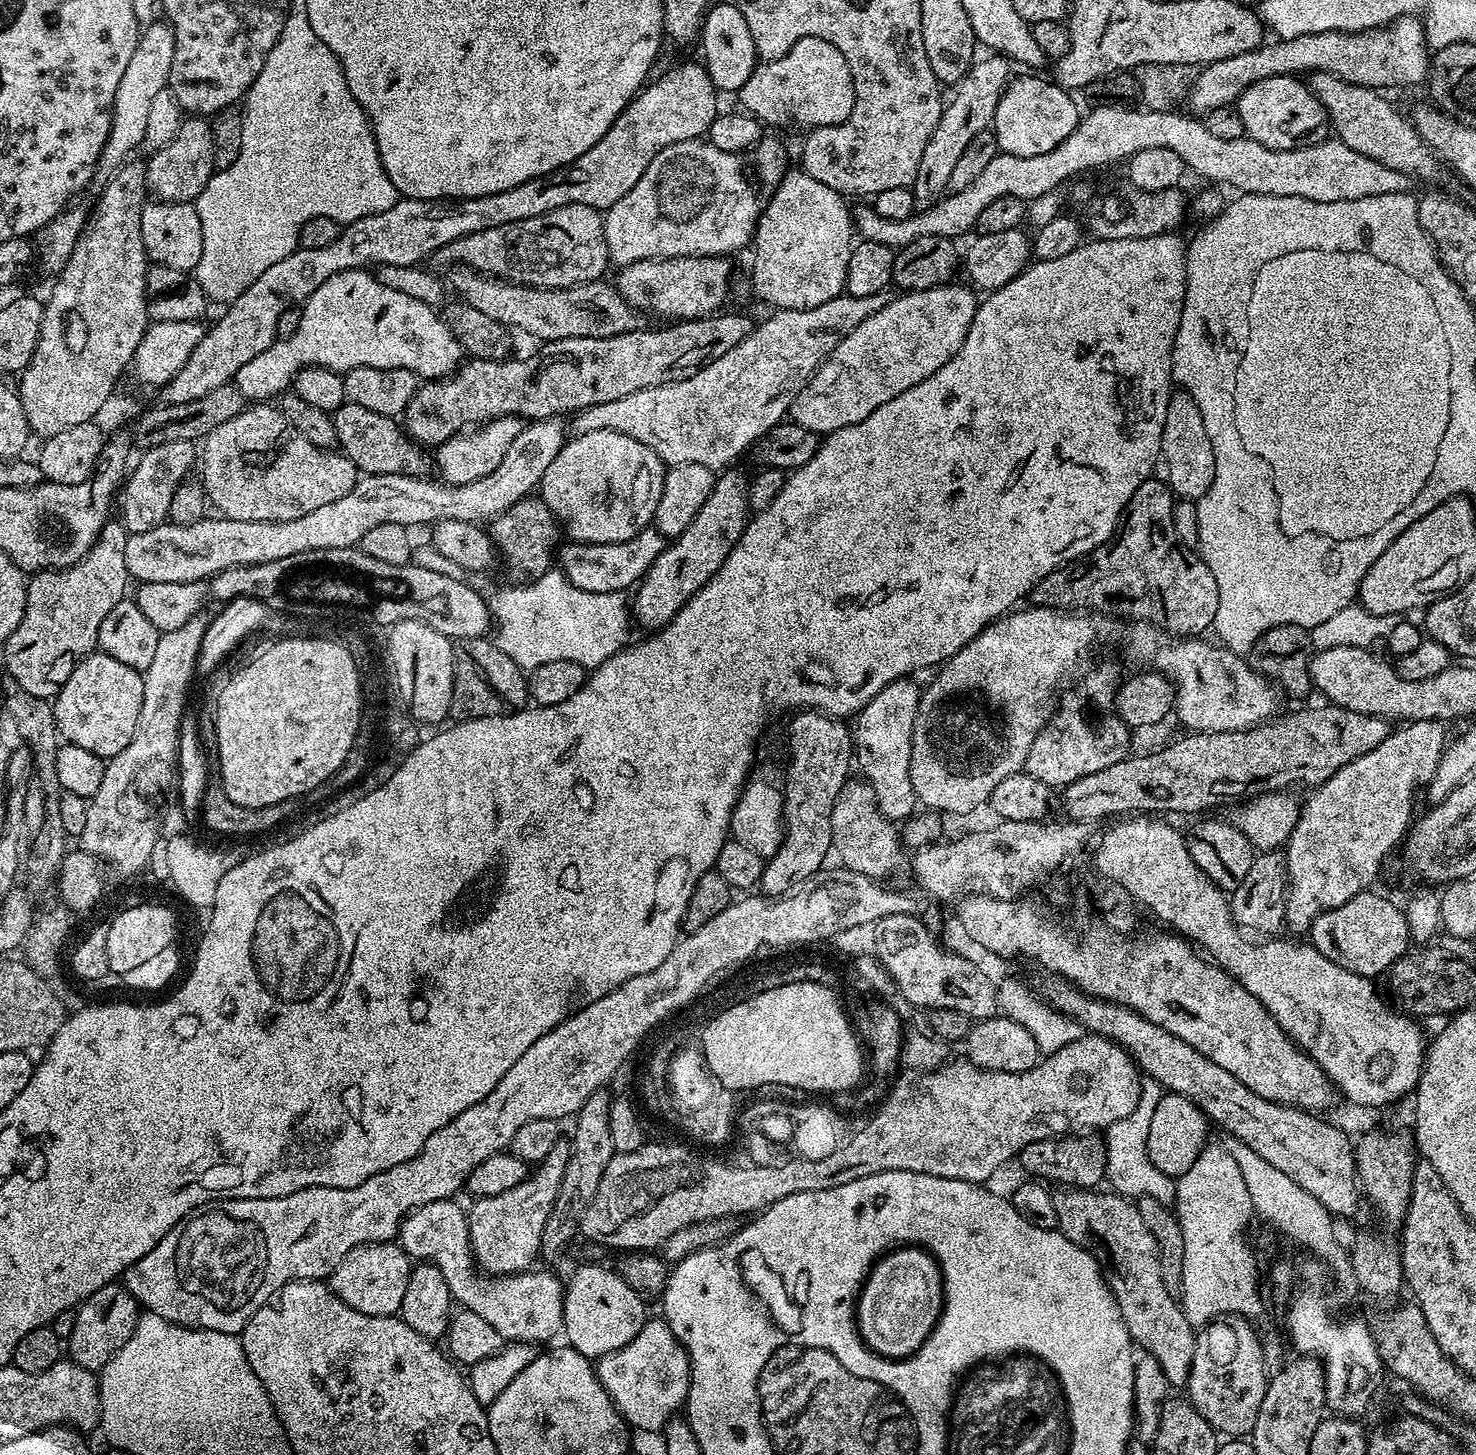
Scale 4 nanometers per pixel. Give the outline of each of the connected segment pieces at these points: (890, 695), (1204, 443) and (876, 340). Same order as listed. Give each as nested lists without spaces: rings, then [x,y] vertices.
[[[905,678],[890,682],[854,717],[854,760],[860,764],[859,775],[874,790],[878,806],[886,819],[903,822],[917,811],[918,801],[910,782],[910,756],[914,718],[920,709],[921,685]]]
[[[1173,391],[1166,406],[1166,422],[1162,426],[1162,442],[1160,443],[1162,468],[1168,471],[1166,483],[1181,500],[1198,501],[1210,490],[1210,482],[1214,482],[1214,450],[1210,442],[1210,434],[1206,434],[1206,422],[1202,422],[1202,410],[1198,410],[1198,402],[1188,392]]]
[[[956,283],[897,295],[878,314],[870,314],[858,330],[846,334],[794,398],[791,423],[802,426],[809,434],[854,426],[862,418],[870,418],[890,398],[898,398],[910,386],[918,386],[918,382],[942,370],[958,354],[970,322],[974,322],[978,303],[977,293],[967,283]]]

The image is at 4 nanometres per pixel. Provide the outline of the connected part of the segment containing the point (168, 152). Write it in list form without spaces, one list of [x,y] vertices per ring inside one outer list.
[[[184,118],[180,129],[173,134],[149,160],[146,160],[148,191],[157,201],[166,204],[191,204],[210,182],[214,166],[214,138],[212,125],[204,118]]]

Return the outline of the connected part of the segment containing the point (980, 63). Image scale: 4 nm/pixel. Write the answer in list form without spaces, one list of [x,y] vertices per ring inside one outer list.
[[[988,54],[985,60],[977,59],[968,73],[955,85],[952,101],[944,106],[944,113],[938,118],[938,126],[934,126],[934,134],[930,142],[926,142],[926,151],[922,153],[922,162],[918,162],[918,174],[912,183],[912,197],[916,203],[916,212],[924,212],[932,208],[948,192],[950,174],[958,158],[970,146],[972,139],[978,134],[989,131],[992,127],[994,110],[1002,98],[1004,88],[1010,79],[1009,61],[1000,54]]]

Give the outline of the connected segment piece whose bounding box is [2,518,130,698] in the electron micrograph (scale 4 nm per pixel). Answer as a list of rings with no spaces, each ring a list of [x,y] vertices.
[[[109,519],[108,523],[104,525],[104,529],[100,531],[100,537],[96,539],[95,546],[80,561],[70,565],[69,568],[58,568],[51,572],[37,572],[27,581],[26,610],[22,614],[22,622],[18,622],[14,634],[10,634],[10,638],[3,641],[2,644],[2,648],[4,648],[4,664],[8,667],[5,668],[7,675],[12,676],[14,682],[18,682],[18,686],[22,686],[22,690],[26,690],[26,694],[34,694],[41,698],[55,697],[61,686],[70,678],[72,671],[76,669],[76,665],[97,647],[98,626],[102,626],[102,621],[106,618],[106,614],[110,614],[110,610],[114,610],[114,606],[118,606],[118,602],[125,599],[127,592],[124,591],[127,590],[128,584],[130,585],[130,577],[124,561],[124,551],[126,550],[126,542],[129,535],[129,532],[127,532],[119,519]]]

